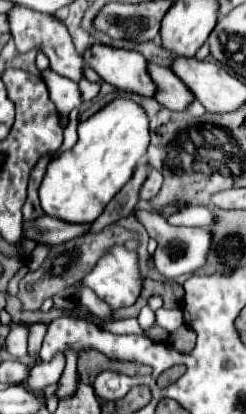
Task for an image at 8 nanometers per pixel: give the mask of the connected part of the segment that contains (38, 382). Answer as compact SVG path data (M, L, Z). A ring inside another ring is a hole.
M55 357L49 363L33 365L25 383L29 387L35 387L35 389L41 389L43 391L49 385L57 385L57 381L59 381L59 377L63 373L63 367L65 367L65 359L63 357Z

